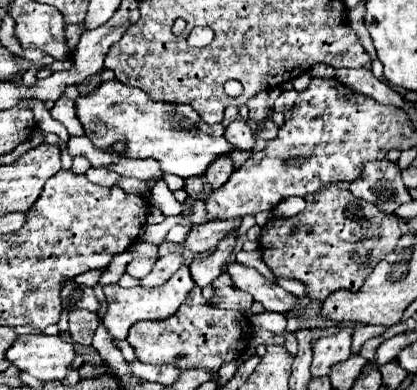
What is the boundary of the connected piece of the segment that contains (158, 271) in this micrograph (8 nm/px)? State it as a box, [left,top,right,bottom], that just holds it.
[140,254,182,288]

